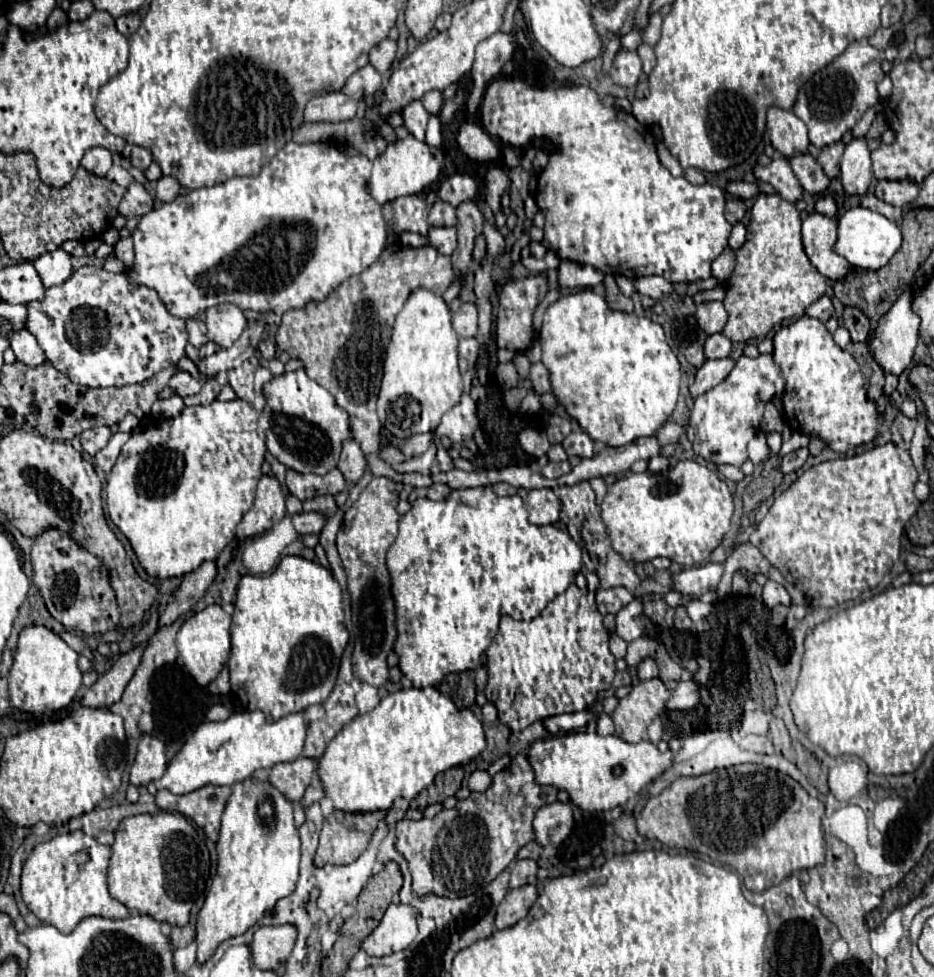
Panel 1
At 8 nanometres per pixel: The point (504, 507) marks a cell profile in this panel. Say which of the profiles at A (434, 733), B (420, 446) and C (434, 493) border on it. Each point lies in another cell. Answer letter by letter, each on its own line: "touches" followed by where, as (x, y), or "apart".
A: touches (425, 686)
B: apart
C: touches (439, 500)

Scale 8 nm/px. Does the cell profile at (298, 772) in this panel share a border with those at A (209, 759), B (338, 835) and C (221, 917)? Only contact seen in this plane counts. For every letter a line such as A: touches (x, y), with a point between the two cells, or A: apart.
A: touches (285, 762)
B: apart
C: touches (280, 793)

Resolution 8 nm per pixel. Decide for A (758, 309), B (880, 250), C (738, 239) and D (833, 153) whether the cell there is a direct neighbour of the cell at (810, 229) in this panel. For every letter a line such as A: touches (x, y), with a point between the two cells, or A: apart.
A: touches (806, 253)
B: touches (836, 251)
C: apart
D: apart

